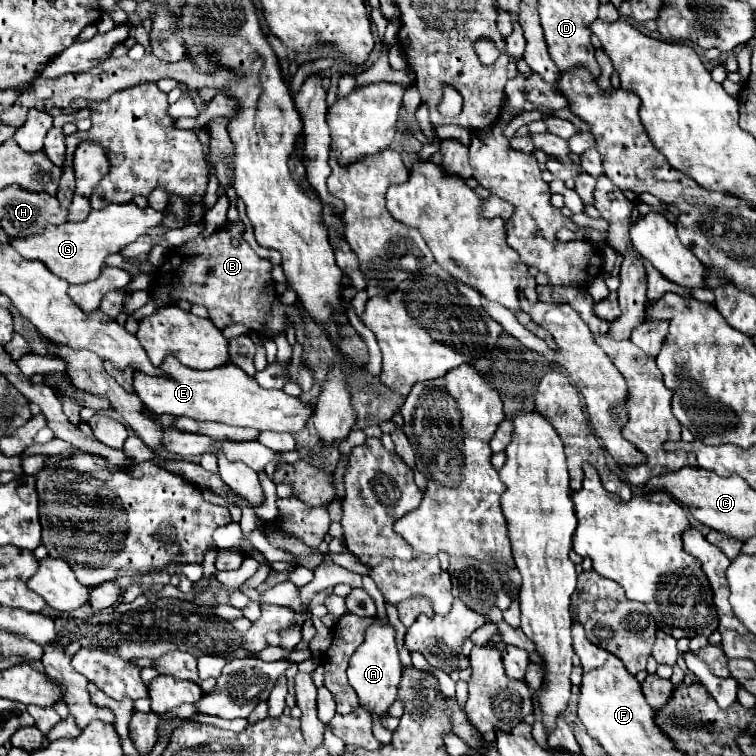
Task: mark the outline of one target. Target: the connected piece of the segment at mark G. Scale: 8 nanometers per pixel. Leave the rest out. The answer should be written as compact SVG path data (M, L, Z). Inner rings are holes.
M134 202L110 204L102 210L92 210L84 222L66 222L64 226L46 226L44 234L36 234L26 240L12 240L12 246L26 260L40 260L46 268L64 278L68 284L84 284L98 278L108 254L120 252L126 244L134 242L138 236L148 234L152 228L160 226L168 216L168 210L152 210L150 206L138 208Z

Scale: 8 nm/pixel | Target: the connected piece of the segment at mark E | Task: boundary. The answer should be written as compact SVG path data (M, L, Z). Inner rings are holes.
M168 356L162 366L162 376L148 376L140 370L134 372L134 394L144 402L144 406L156 414L188 416L196 422L222 422L232 426L248 426L256 430L274 430L274 432L298 432L304 428L308 416L312 414L310 404L300 402L294 396L288 396L282 390L266 390L258 382L246 376L238 366L224 364L212 370L192 370Z

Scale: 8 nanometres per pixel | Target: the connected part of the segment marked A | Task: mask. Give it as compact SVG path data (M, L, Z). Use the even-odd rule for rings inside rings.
M374 616L372 626L366 630L364 642L358 646L358 650L350 658L350 666L348 666L350 686L356 690L360 704L368 712L376 712L378 716L386 716L388 708L396 700L400 674L402 674L402 664L400 664L400 658L398 658L396 630L390 622L384 622L382 618Z

